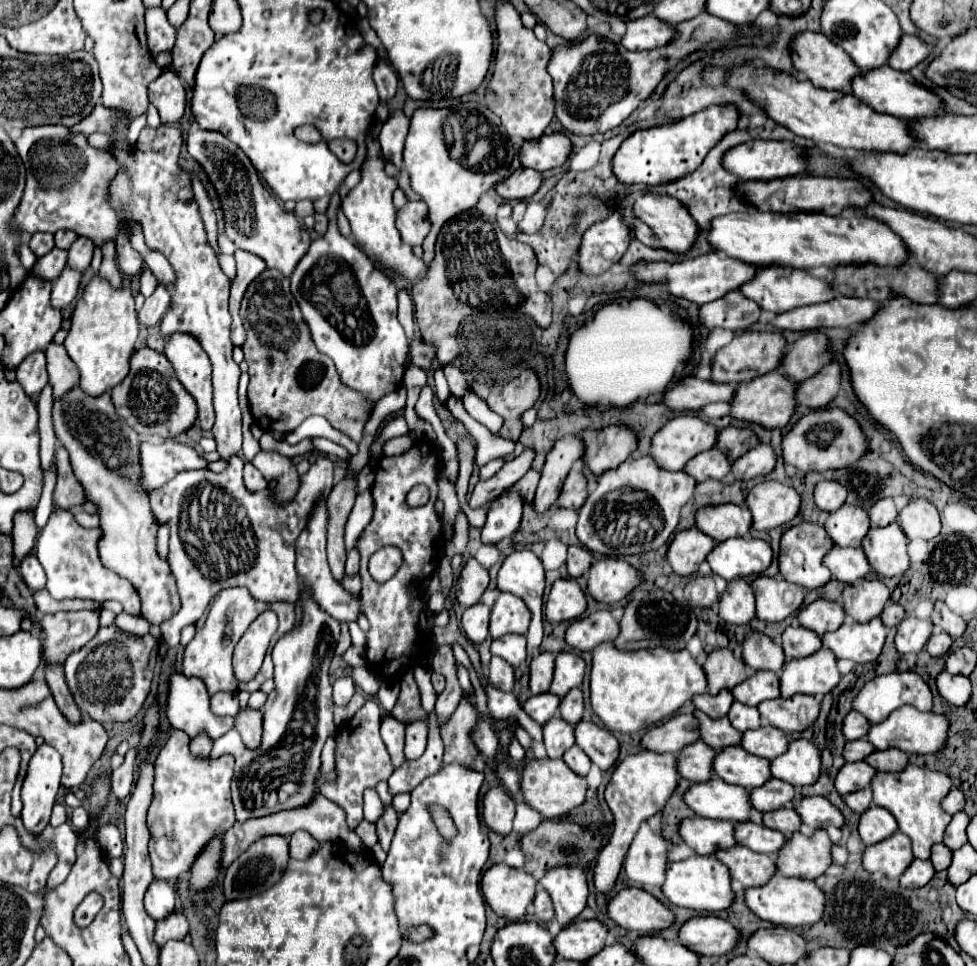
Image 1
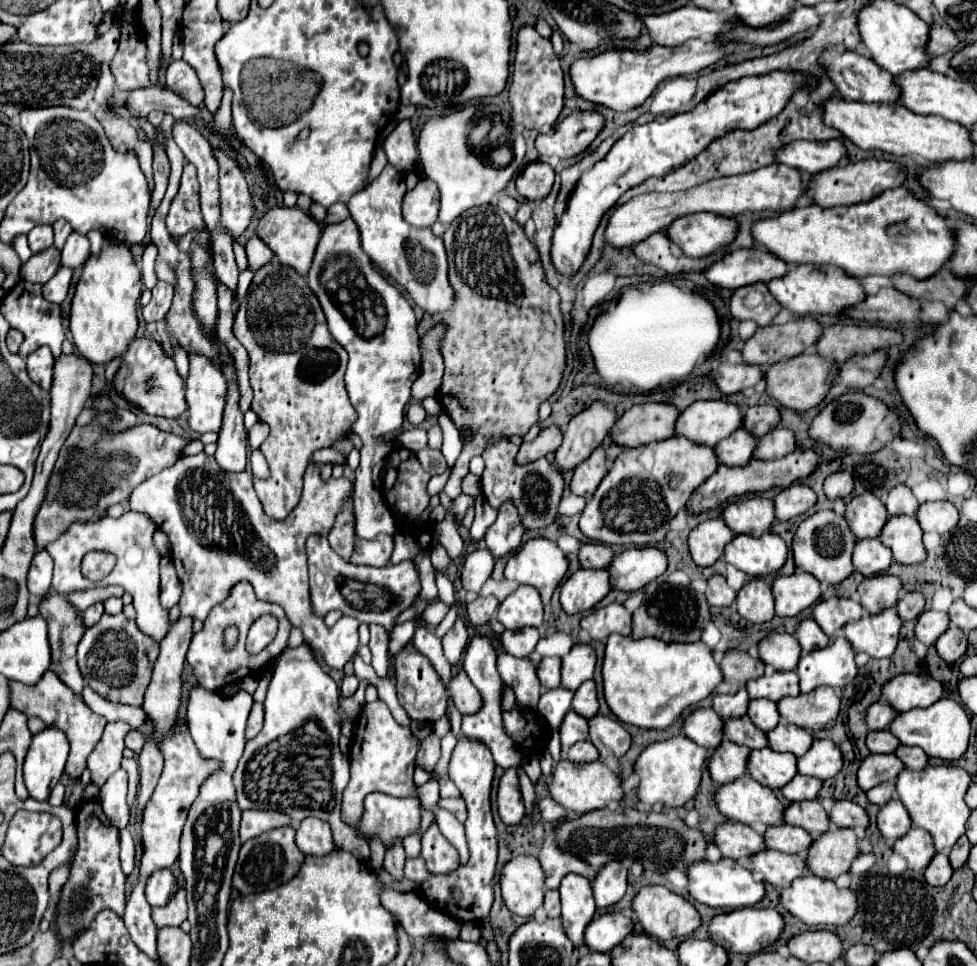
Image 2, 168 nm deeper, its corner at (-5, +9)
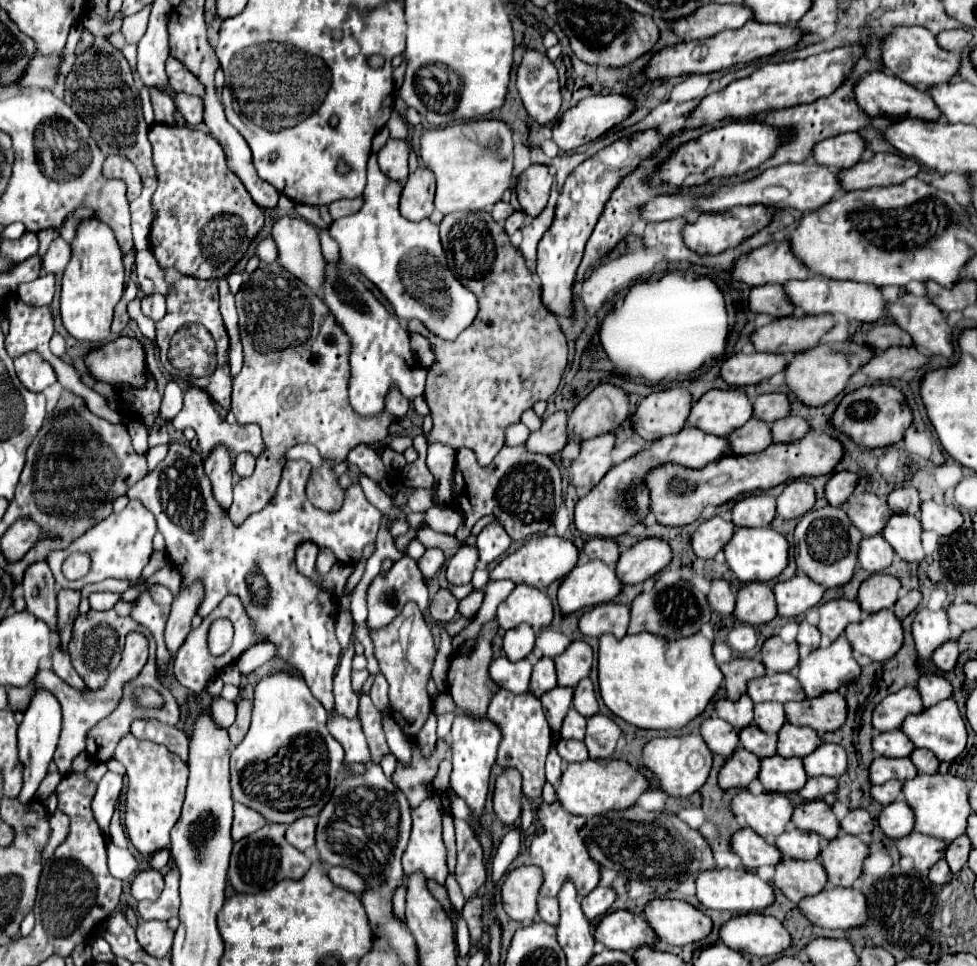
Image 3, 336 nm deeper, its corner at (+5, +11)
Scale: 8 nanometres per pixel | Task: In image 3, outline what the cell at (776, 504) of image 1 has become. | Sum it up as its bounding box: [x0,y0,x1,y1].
[776,479,816,519]

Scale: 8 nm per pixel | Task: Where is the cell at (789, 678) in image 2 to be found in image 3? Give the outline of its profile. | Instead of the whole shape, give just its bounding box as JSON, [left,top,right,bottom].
[748,673,806,703]

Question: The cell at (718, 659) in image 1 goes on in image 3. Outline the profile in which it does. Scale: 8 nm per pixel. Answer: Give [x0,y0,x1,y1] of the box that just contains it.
[720,659,766,701]

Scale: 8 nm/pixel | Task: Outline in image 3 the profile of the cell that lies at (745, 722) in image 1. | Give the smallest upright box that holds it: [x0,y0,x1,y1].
[754,703,786,733]

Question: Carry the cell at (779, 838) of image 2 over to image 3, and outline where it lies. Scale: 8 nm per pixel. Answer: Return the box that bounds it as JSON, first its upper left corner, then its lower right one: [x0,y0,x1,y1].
[776,829,822,861]

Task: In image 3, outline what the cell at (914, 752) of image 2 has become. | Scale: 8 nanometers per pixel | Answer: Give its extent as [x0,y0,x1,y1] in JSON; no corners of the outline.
[910,749,940,773]

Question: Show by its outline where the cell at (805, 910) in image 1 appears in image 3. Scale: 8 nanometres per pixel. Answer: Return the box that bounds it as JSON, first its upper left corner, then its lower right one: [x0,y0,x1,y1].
[798,887,868,929]

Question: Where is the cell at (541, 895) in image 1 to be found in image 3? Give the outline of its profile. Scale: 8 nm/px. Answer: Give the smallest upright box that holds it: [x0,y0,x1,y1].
[538,897,560,927]

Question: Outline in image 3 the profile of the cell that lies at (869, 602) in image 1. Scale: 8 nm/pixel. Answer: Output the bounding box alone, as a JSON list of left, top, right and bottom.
[858,573,900,615]

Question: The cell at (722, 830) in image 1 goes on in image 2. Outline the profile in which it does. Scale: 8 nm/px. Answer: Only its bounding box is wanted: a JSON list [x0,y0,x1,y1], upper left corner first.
[714,821,766,861]

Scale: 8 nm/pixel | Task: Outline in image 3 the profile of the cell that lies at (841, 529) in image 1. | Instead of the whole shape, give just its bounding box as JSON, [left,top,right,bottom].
[848,493,892,537]

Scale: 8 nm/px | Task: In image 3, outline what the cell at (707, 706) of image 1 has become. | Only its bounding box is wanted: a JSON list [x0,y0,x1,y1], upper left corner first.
[716,695,754,731]

